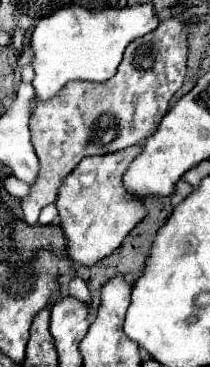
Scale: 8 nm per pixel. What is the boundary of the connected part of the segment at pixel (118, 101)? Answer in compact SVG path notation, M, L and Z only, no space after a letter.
M165 18L155 32L131 42L119 64L115 78L93 84L73 80L51 100L37 102L31 116L31 142L41 162L39 178L31 186L31 194L21 200L23 220L37 224L41 208L57 200L63 178L85 158L101 156L139 144L155 134L159 122L167 114L171 96L181 88L187 72L187 28L177 18Z

